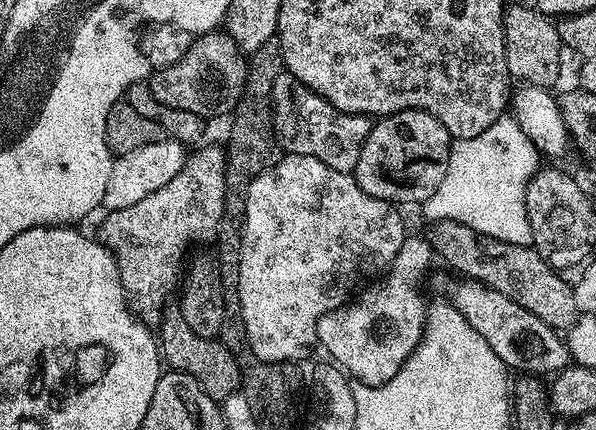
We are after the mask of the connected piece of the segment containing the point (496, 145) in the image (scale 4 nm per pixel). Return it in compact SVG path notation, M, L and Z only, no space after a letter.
M508 114L500 116L492 128L482 130L478 138L455 141L450 150L450 162L446 166L446 178L442 178L442 186L438 186L438 190L434 190L434 194L430 194L430 198L422 205L425 218L432 220L431 222L453 220L474 230L479 236L487 236L488 220L492 220L492 224L500 224L500 216L504 216L504 212L512 208L512 200L508 200L508 196L514 195L512 168L520 164L520 172L524 172L524 164L528 164L528 160L532 160L535 166L541 167L542 154L530 142L530 138L526 138L526 134L518 127L515 119Z

